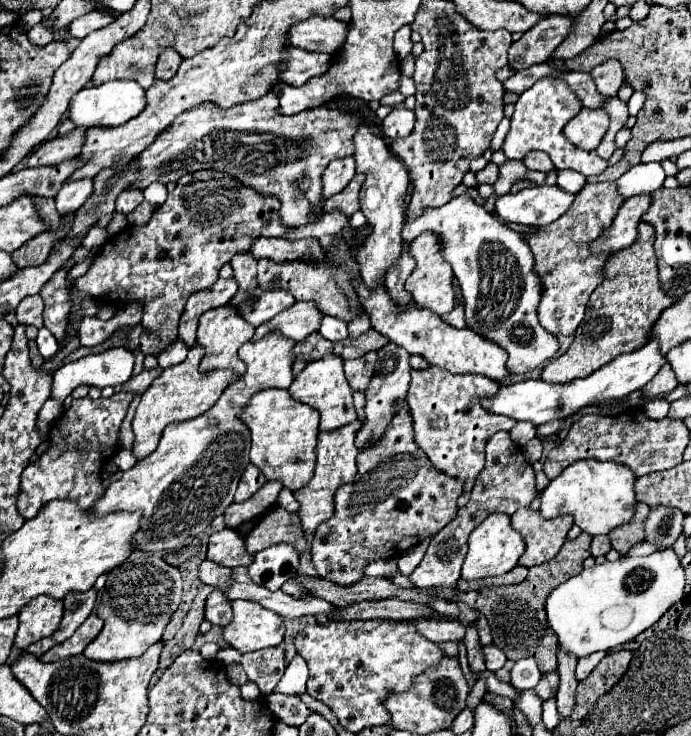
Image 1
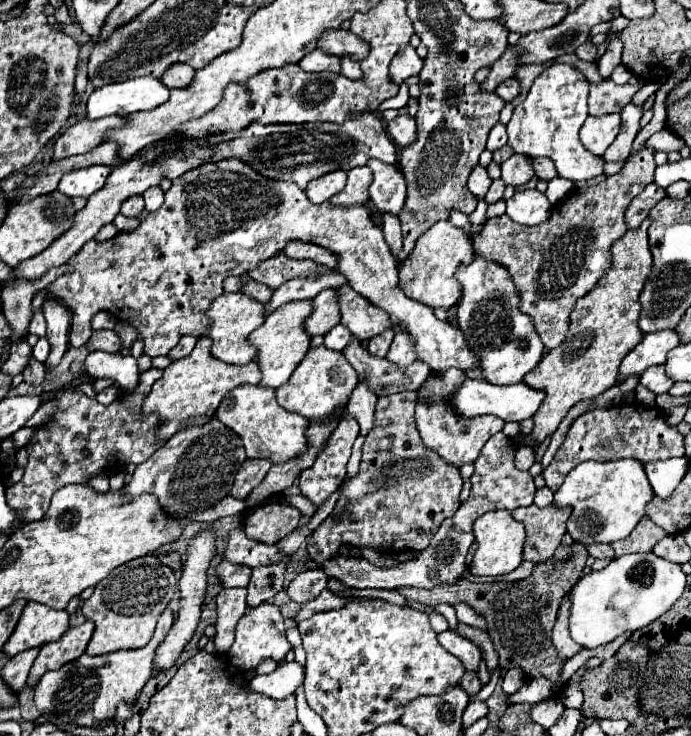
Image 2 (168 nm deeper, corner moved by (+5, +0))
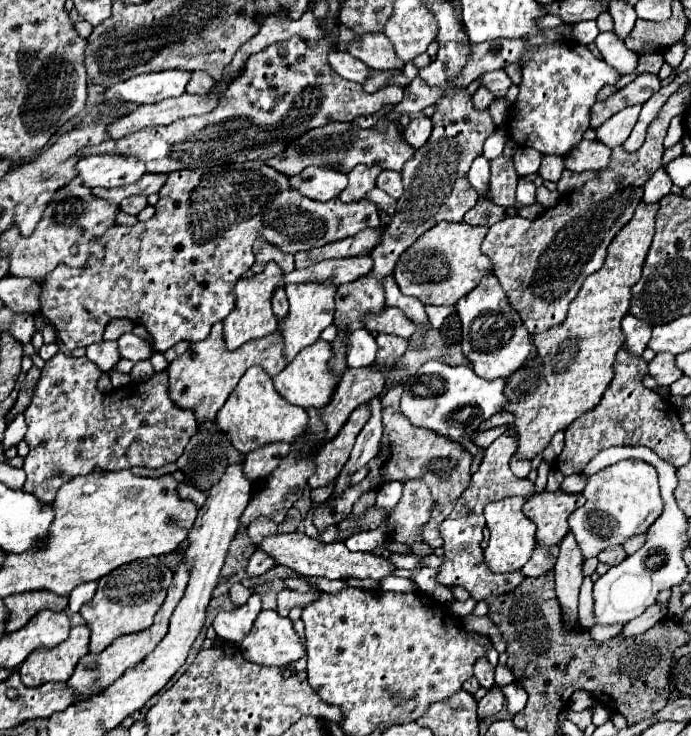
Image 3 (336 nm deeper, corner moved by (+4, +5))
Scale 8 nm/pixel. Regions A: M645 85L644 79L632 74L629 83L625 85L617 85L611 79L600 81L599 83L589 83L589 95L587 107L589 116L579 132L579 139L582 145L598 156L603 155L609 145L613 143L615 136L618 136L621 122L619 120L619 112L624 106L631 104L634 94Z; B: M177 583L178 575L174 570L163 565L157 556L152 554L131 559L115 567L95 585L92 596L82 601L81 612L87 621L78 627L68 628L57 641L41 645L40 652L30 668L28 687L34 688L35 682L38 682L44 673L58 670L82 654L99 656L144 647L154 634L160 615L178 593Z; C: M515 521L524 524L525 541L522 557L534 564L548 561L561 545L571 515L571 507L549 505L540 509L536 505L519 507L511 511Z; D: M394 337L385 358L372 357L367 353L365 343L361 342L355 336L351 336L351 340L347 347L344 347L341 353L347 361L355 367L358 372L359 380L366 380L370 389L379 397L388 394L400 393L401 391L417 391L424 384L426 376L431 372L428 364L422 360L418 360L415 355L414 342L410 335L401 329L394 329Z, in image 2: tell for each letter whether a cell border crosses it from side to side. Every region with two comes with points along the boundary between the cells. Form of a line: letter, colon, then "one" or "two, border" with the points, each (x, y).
A: two, border (618, 114), (609, 112), (589, 116)
B: two, border (87, 620), (93, 623), (94, 628), (85, 647), (85, 653)
C: one
D: two, border (385, 358), (394, 365), (401, 367), (405, 367), (414, 360), (417, 360)

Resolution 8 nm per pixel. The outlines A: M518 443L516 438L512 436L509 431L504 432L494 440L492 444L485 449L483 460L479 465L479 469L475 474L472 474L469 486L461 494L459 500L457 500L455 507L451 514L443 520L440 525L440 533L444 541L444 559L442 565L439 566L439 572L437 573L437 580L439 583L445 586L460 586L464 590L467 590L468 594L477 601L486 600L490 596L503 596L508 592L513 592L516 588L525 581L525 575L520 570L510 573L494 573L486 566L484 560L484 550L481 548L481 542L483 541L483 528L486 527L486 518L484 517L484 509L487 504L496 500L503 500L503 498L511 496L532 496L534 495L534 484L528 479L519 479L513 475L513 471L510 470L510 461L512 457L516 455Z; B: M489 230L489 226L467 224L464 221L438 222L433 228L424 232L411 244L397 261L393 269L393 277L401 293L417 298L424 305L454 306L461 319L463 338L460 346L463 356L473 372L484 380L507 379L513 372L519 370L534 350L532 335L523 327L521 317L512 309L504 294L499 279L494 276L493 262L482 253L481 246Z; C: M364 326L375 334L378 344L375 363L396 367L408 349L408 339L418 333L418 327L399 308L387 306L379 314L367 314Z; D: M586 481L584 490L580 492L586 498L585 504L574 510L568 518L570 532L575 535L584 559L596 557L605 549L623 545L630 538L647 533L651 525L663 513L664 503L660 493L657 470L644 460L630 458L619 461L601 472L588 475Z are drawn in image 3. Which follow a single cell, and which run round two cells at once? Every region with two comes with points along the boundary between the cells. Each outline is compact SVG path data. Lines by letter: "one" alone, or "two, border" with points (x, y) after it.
A: one
B: two, border (493, 275), (487, 275), (453, 305)
C: two, border (375, 335), (384, 332), (407, 339)
D: one

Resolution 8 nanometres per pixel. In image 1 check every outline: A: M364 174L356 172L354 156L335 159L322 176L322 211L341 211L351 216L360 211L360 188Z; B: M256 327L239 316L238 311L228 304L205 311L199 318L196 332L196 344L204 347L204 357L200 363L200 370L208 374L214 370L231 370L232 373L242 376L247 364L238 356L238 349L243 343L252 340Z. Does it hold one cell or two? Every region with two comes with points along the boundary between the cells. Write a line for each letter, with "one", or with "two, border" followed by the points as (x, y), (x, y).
A: two, border (356, 172), (339, 192), (324, 200)
B: one

